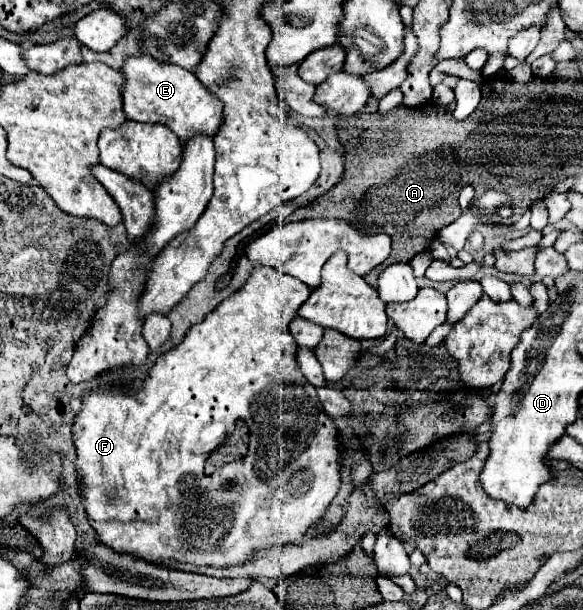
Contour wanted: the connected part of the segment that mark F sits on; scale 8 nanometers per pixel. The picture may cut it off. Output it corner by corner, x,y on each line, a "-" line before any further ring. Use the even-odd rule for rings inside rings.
255,267
253,273
249,275
247,283
235,291
225,303
221,303
215,311
211,311
201,323
193,325
183,341
161,353
155,361
155,365
149,369
147,377
143,379
139,391
133,393
123,393
119,389
111,387
95,387
91,391
83,393
83,407
75,417
73,423
73,443
77,449
77,459
75,459
75,469
77,475
81,477
81,495
83,495
83,507
87,511
89,525
97,531
99,539
103,545
113,549
115,553
125,553
125,555
135,555
137,559
145,561
179,561
179,563
189,563
195,567
235,567
247,563
253,553
261,549
269,549
273,545
287,545
287,543
297,543
305,537
307,529
315,525
323,515
325,509
329,507
331,499
339,491
339,441
337,441
337,429
329,415
325,413
315,387
303,379
297,363
295,363
295,351
297,343
293,335
289,333
289,323
293,317
297,317
297,309
303,305
303,301
311,295
311,289
301,283
299,279
293,279
291,275
281,273
275,267
-
237,419
247,421
251,429
251,443
249,443
249,453
245,459
233,461
231,465
225,465
223,469
217,469
211,477
203,473
203,465
209,457
211,451
215,451
227,437
229,431
235,429
-
229,485
229,489
221,489
223,495
219,495
219,487

